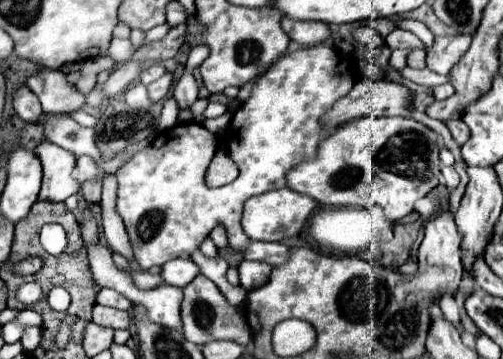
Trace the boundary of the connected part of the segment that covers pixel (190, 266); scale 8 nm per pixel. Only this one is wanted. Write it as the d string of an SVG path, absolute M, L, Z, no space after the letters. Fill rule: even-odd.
M171 259L161 265L161 277L167 285L185 287L185 283L191 283L195 275L199 275L199 267L191 259Z

